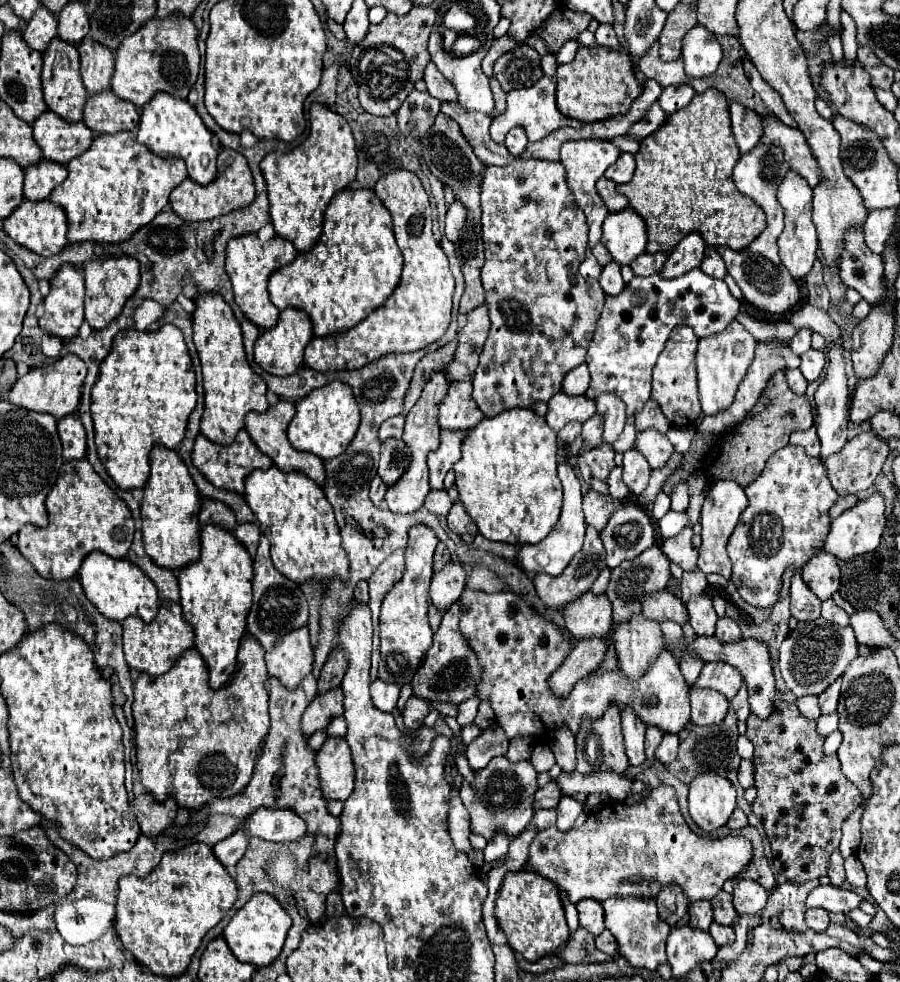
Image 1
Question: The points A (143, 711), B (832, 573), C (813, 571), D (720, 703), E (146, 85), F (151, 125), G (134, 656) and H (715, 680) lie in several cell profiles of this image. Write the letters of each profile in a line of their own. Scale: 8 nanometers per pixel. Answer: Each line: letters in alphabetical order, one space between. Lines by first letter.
A
B C
D
E
F
G
H

